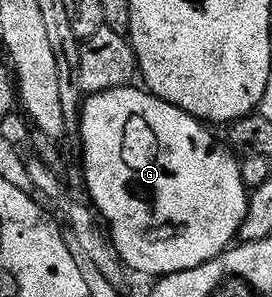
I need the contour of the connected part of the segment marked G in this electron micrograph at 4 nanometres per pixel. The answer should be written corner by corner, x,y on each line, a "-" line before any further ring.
128,85
119,89
109,89
103,93
89,94
81,108
81,117
82,147
86,151
86,189
90,192
91,197
89,200
92,202
93,208
100,214
101,220
103,222
106,220
110,224
109,236
112,238
113,245
127,270
133,271
135,269
138,273
147,273
148,276
154,277
153,279
161,279
168,276
169,273
179,273
200,267
204,263
216,259
235,244
241,231
241,225
245,221
250,201
246,183
242,178
242,166
239,158
225,144
222,146
206,130
209,128
203,122
172,103
161,101
145,88

